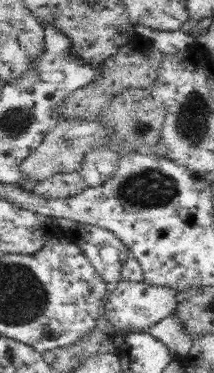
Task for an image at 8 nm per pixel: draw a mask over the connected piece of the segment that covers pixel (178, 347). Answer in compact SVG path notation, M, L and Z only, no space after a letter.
M175 313L149 326L147 332L166 344L174 355L187 355L193 345L190 335Z

